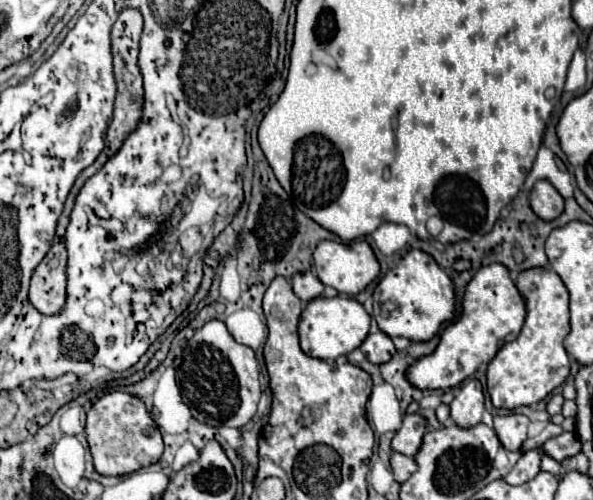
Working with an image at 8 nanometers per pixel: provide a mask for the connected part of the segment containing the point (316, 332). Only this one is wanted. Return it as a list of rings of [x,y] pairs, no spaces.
[[[340,295],[334,299],[318,297],[310,301],[302,311],[298,331],[300,331],[300,347],[304,349],[304,353],[318,359],[338,359],[362,345],[362,341],[370,331],[370,315],[356,299]]]

